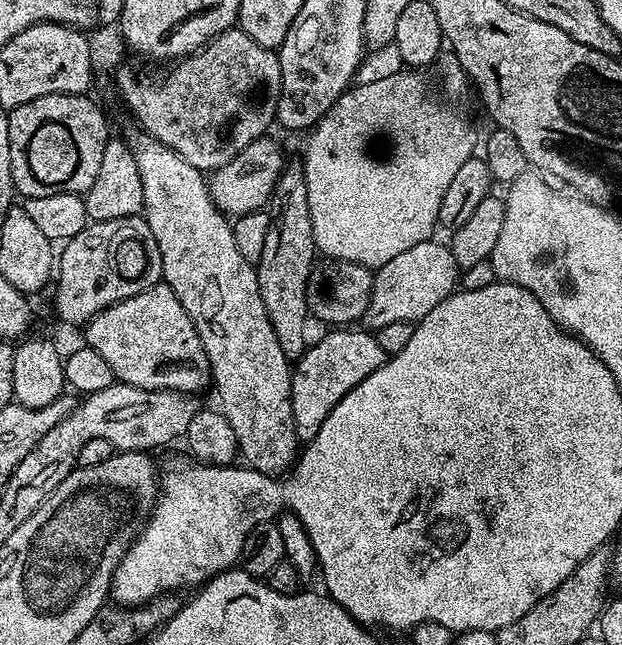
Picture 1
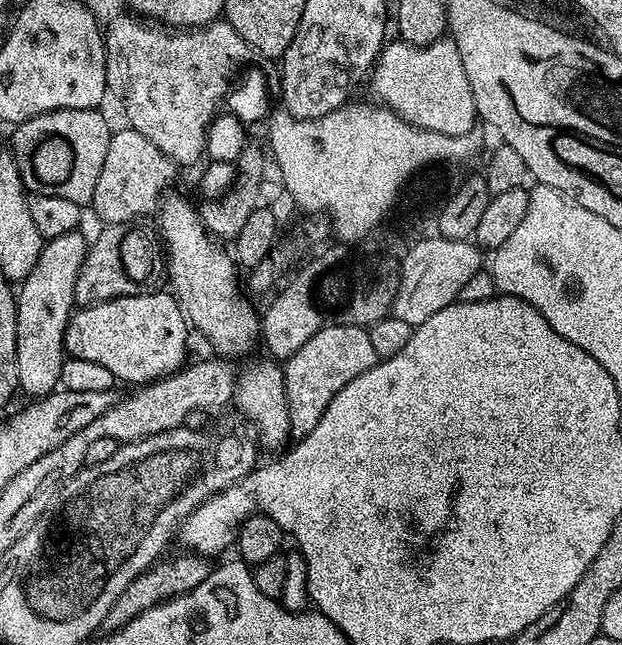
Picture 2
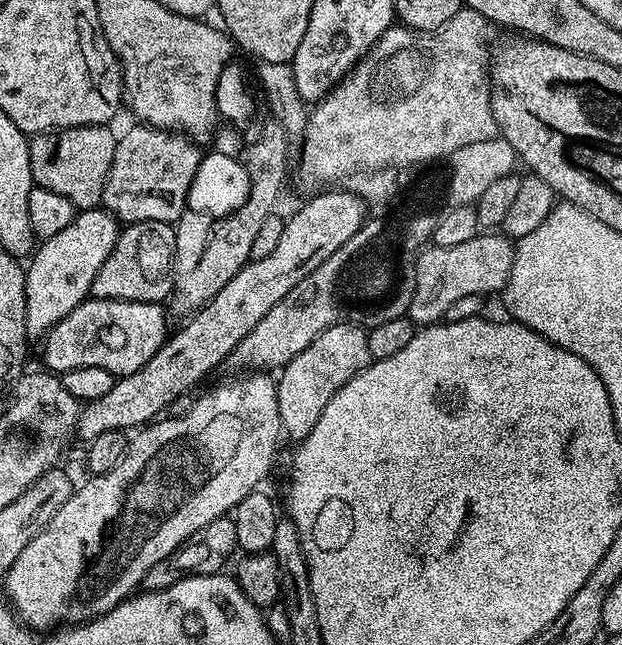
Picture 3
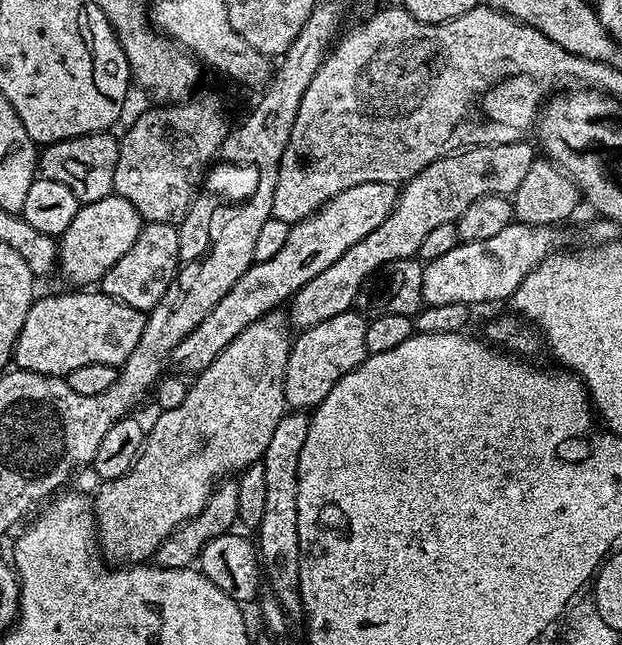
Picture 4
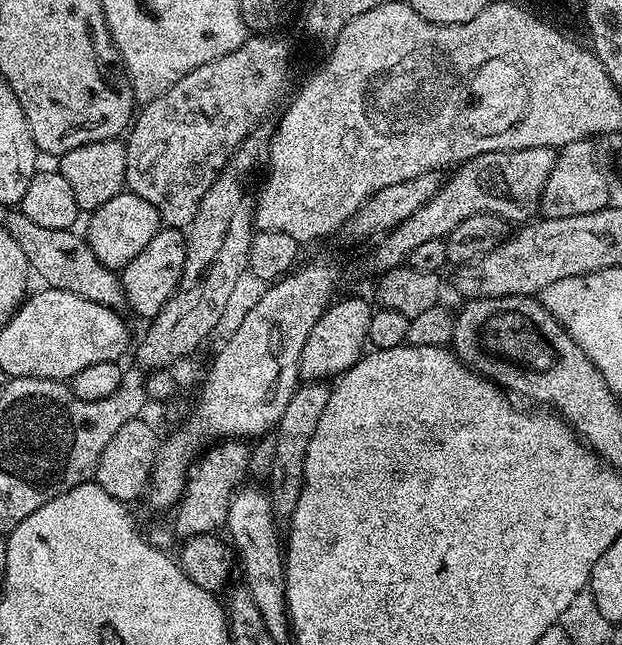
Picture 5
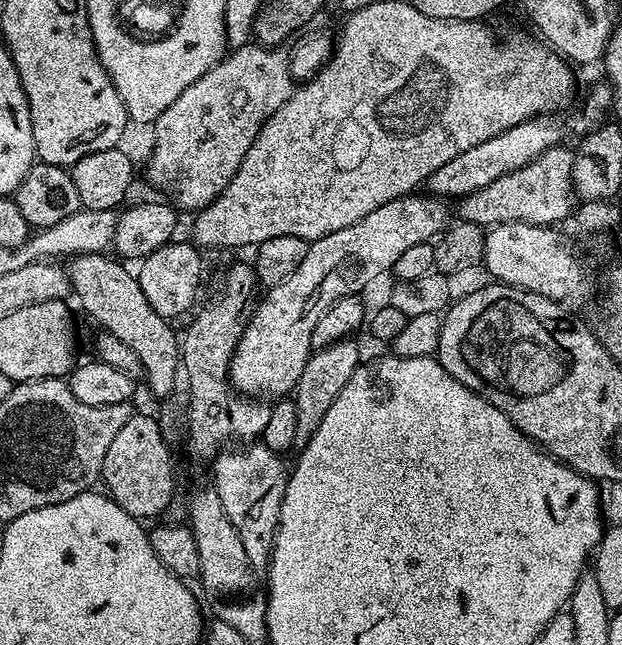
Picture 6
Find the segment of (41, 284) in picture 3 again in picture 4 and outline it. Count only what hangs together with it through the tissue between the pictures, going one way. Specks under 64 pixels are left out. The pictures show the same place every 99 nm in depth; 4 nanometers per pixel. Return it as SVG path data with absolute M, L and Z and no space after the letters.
M115 194L102 198L98 202L81 204L74 222L58 238L58 256L62 261L62 272L72 286L96 286L101 278L134 246L138 238L142 221L138 210L126 202L126 198Z

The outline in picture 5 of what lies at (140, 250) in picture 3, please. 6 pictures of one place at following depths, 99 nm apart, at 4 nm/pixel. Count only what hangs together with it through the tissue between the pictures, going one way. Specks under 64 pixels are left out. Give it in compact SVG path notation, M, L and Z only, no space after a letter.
M161 227L158 234L154 234L154 238L150 238L150 242L146 245L146 250L142 250L142 254L138 254L138 258L131 260L119 273L120 285L124 288L124 298L127 307L133 308L140 316L151 318L160 313L162 306L166 306L166 302L170 302L170 298L174 294L182 278L184 263L188 256L188 241L185 233L178 228Z

